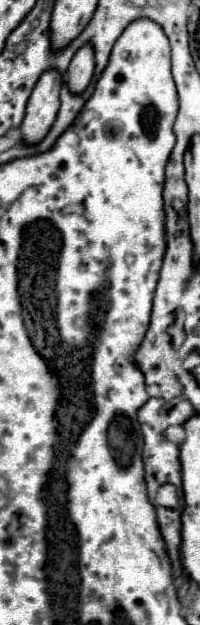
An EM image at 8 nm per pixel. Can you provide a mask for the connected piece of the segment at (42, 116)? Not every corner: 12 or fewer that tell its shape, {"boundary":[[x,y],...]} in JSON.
{"boundary":[[45,72],[27,102],[21,142],[37,146],[59,112],[63,76]]}

